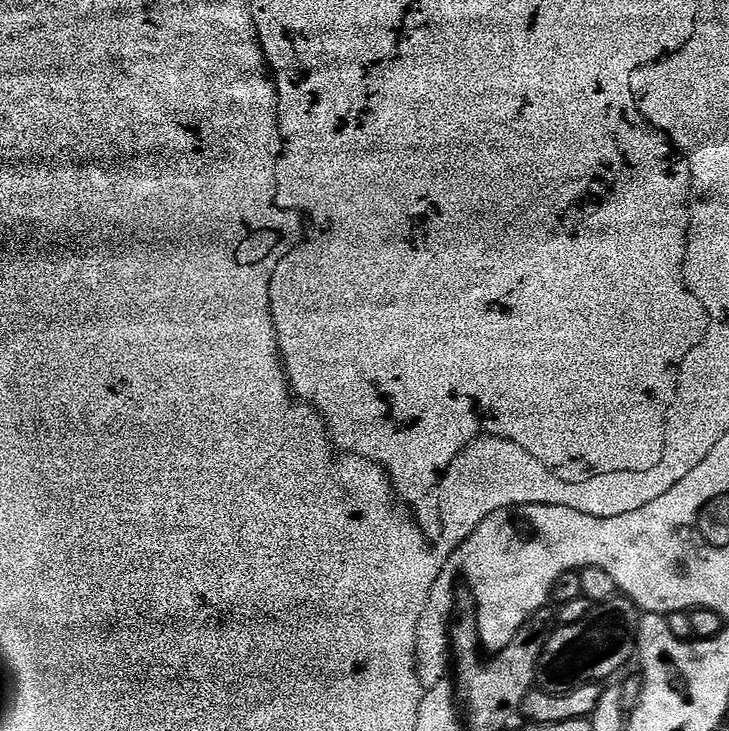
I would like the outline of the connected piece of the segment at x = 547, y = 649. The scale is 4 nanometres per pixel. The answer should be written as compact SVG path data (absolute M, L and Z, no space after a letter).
M610 612L606 616L592 616L569 625L570 632L553 630L543 646L540 688L543 692L564 695L586 683L603 683L613 679L636 656L637 613Z

